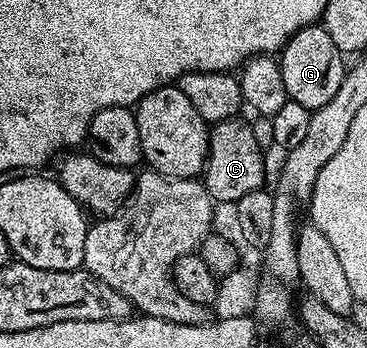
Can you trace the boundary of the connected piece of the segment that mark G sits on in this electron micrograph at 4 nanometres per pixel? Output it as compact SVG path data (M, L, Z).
M322 25L303 27L301 31L296 31L294 37L290 37L290 41L280 48L278 58L282 85L286 85L288 98L298 101L298 105L306 105L308 111L313 112L326 105L326 101L338 93L344 80L345 56L334 45L334 41L330 41L330 33Z

